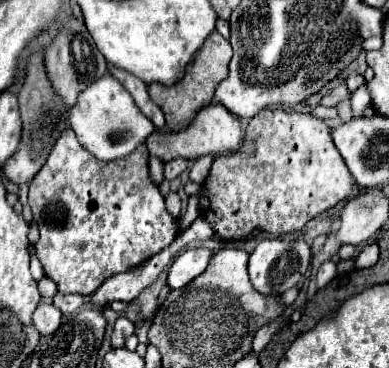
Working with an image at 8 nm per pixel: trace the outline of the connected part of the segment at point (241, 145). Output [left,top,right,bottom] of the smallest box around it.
[147,103,255,163]

